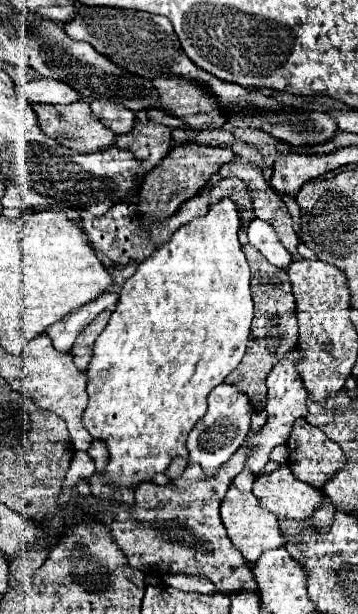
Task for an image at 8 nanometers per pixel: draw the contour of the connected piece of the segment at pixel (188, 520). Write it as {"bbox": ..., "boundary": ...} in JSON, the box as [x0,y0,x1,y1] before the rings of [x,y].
{"bbox":[47,447,257,595],"boundary":[[[239,447],[233,457],[223,463],[213,475],[203,473],[201,465],[189,463],[183,477],[175,479],[171,485],[155,485],[155,483],[141,483],[135,489],[135,501],[137,505],[123,507],[121,503],[105,503],[101,499],[87,499],[79,501],[73,495],[73,489],[77,481],[89,479],[93,475],[93,459],[77,451],[71,467],[67,471],[61,495],[57,499],[59,511],[55,517],[47,519],[47,533],[55,533],[61,537],[65,529],[71,525],[71,507],[73,505],[93,505],[97,511],[97,517],[111,529],[111,535],[115,543],[125,551],[131,567],[137,567],[145,571],[147,575],[167,575],[167,573],[187,573],[187,575],[203,575],[211,579],[217,589],[231,595],[231,591],[239,591],[239,587],[251,587],[255,589],[257,583],[251,575],[251,569],[247,567],[247,561],[243,555],[231,545],[231,539],[221,523],[219,517],[219,505],[227,493],[227,487],[231,481],[241,473],[247,461],[247,447]]]}

